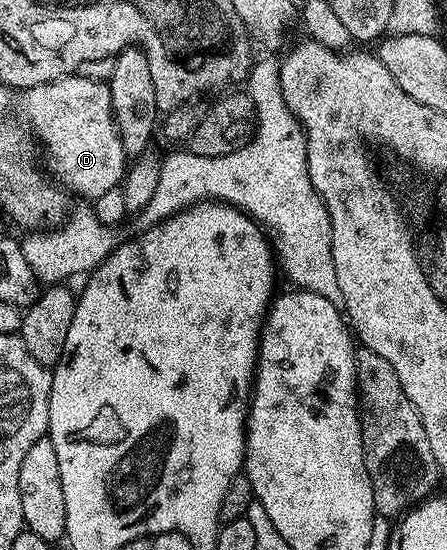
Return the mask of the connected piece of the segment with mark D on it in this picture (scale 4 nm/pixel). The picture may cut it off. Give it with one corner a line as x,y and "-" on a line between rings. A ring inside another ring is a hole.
78,72
54,82
33,86
20,95
19,110
26,119
33,118
31,130
36,141
43,147
44,169
70,195
78,194
81,198
92,200
103,196
103,192
111,192
111,188
122,185
127,169
127,155
117,131
117,121
113,119
111,92
102,79
85,78

